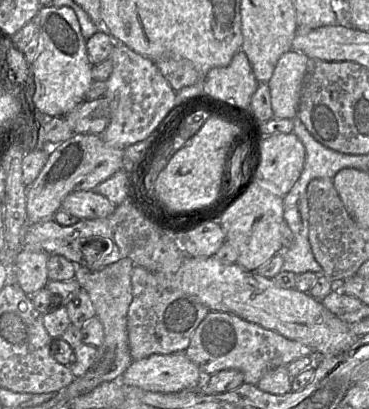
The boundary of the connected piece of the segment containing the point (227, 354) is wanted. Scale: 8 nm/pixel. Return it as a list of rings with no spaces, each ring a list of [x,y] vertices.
[[[221,311],[207,313],[193,332],[185,353],[205,377],[224,369],[237,369],[242,372],[244,383],[250,384],[257,384],[261,377],[273,368],[288,366],[300,357],[315,354],[313,349],[305,344]]]

